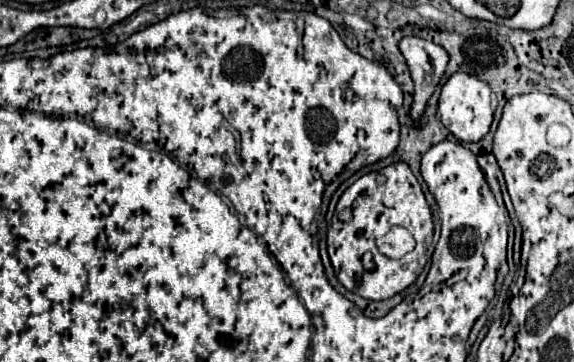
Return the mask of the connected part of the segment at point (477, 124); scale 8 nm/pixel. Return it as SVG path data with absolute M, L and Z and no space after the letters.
M458 72L442 86L440 92L440 120L460 142L478 142L484 138L492 124L492 92L490 86L476 76Z

